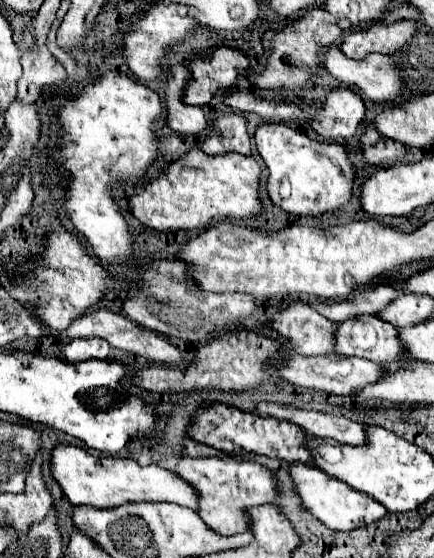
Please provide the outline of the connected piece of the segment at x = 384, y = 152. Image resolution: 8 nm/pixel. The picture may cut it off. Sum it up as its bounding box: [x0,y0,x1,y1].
[361,123,407,165]

